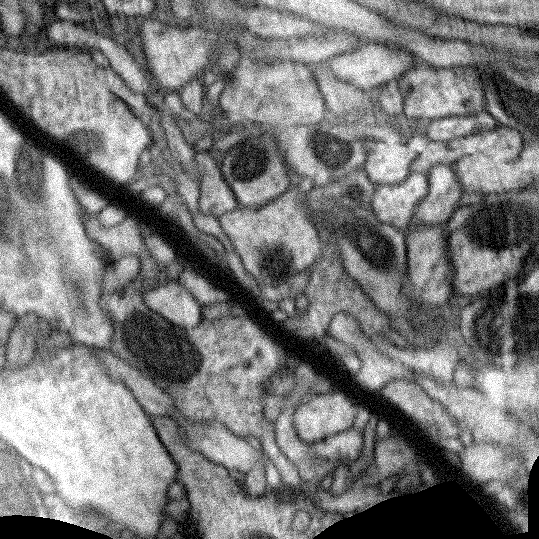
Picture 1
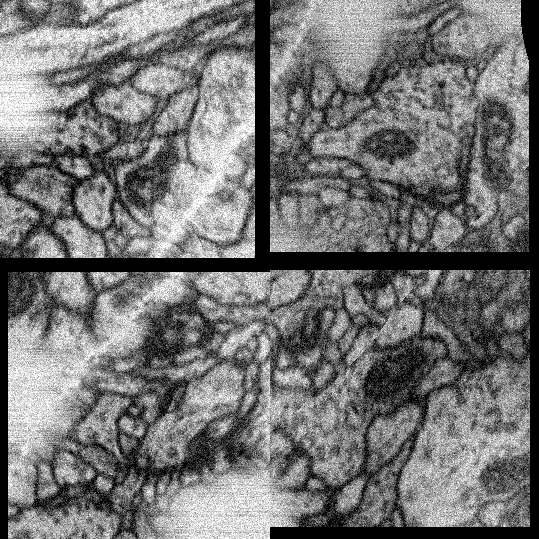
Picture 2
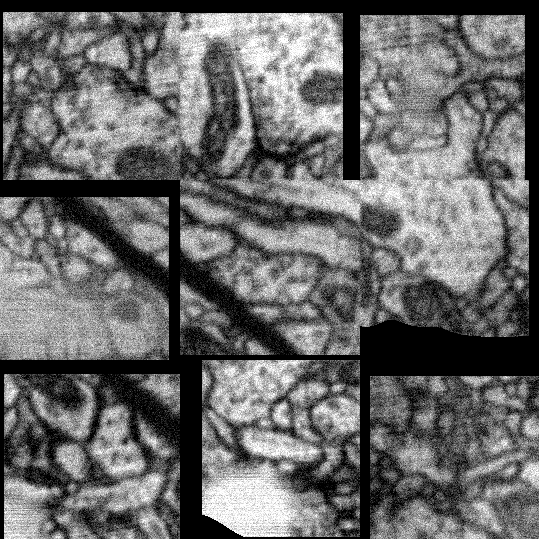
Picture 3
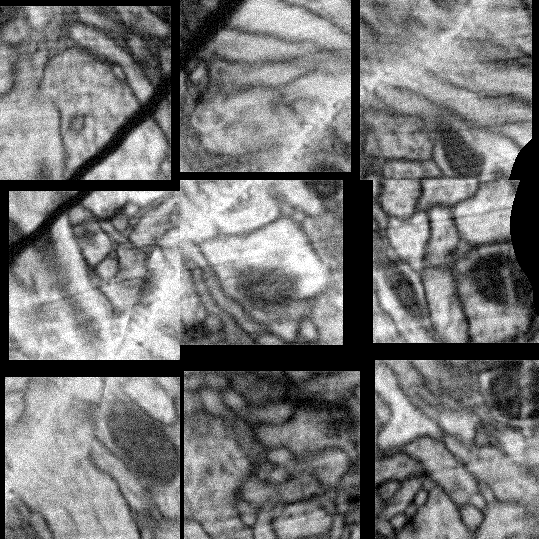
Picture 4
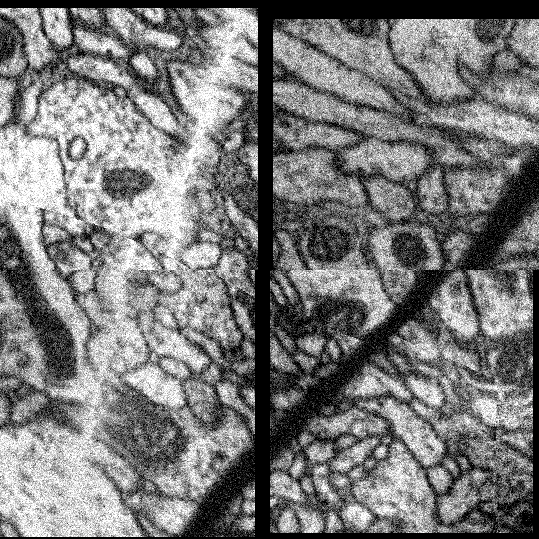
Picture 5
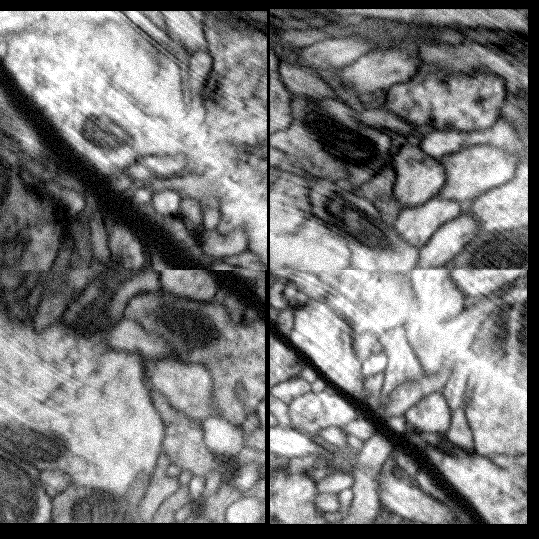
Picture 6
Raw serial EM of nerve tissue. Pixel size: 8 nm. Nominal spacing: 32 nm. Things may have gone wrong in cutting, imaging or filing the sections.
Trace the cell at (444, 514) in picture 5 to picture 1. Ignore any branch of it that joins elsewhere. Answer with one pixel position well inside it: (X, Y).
(477, 465)

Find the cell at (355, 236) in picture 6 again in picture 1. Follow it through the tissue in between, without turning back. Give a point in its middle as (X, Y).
(373, 254)

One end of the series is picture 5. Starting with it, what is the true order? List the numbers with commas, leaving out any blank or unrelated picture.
5, 4, 1, 3, 2, 6

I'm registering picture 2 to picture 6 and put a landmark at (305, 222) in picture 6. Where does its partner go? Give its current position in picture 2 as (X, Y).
(205, 241)

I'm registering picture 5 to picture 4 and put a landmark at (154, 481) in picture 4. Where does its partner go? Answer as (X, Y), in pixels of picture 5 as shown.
(151, 461)

